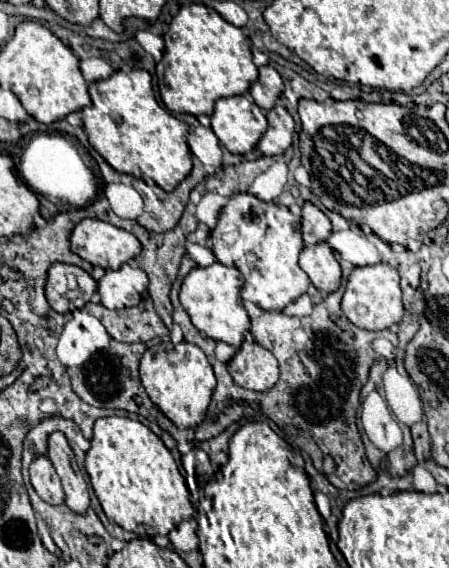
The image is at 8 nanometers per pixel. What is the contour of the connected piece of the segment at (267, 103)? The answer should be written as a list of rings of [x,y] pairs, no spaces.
[[[265,65],[265,67],[259,67],[259,77],[257,81],[249,87],[249,93],[251,97],[255,99],[255,103],[263,109],[263,111],[269,111],[275,101],[279,99],[283,91],[283,81],[281,81],[281,75],[271,67],[271,65]]]

